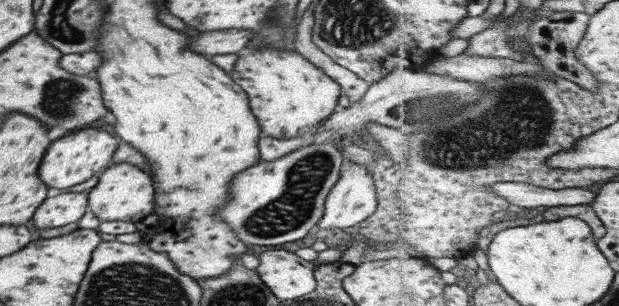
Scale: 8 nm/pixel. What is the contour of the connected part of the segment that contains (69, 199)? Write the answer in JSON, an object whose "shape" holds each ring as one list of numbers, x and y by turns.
{"shape":[[55,192,57,196,45,198,31,216,31,224,41,230,59,228,77,222,87,210,86,194,82,192]]}

